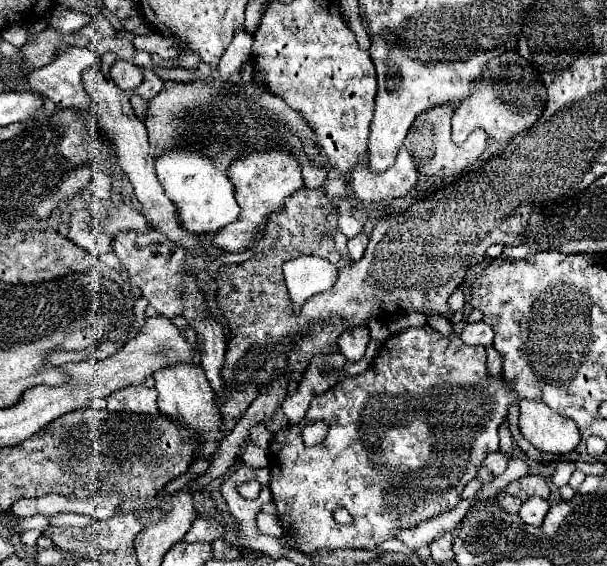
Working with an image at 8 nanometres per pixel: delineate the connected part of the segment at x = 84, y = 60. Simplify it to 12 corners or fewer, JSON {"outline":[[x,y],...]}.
{"outline":[[64,47],[28,85],[57,109],[88,113],[84,71],[98,63],[86,47]]}

